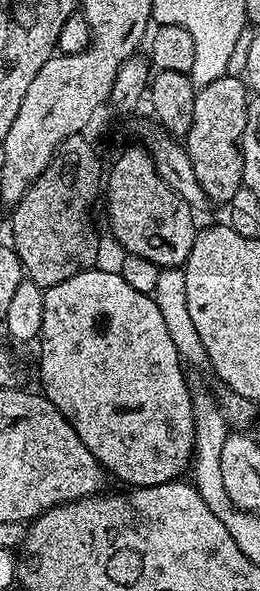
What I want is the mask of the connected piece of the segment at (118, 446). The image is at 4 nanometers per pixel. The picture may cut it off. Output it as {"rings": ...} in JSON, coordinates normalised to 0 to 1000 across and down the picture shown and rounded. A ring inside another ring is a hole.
{"rings":[[[362,452],[312,464],[285,465],[281,470],[250,472],[169,492],[173,523],[162,540],[162,558],[154,562],[150,585],[150,640],[158,643],[154,658],[181,672],[181,677],[219,687],[227,699],[281,721],[296,729],[296,738],[312,741],[338,756],[342,765],[373,775],[377,782],[423,804],[427,800],[458,812],[488,817],[492,824],[581,824],[588,821],[642,819],[658,812],[685,810],[708,804],[746,773],[750,761],[750,695],[738,687],[738,658],[712,643],[704,629],[708,618],[673,580],[662,577],[631,540],[612,526],[592,503],[569,496],[515,491],[481,475],[473,467],[442,459],[388,457],[385,452]]]}

